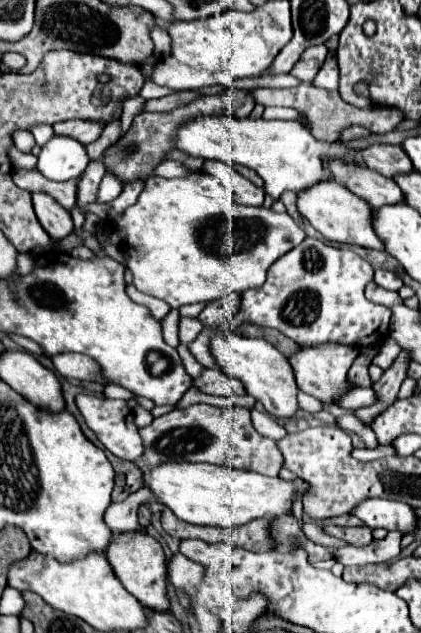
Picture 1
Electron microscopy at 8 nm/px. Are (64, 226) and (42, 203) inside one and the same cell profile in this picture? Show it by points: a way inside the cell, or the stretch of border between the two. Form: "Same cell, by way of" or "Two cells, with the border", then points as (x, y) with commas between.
Same cell, by way of (56, 220)

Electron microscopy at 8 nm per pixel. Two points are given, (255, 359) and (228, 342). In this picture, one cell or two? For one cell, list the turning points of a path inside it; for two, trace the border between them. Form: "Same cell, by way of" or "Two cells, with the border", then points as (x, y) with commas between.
Same cell, by way of (246, 347)

